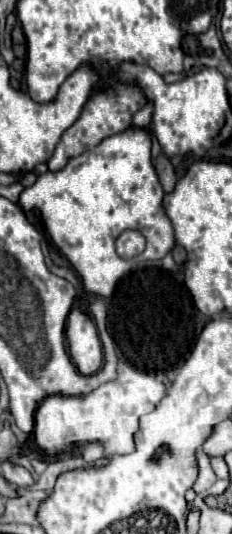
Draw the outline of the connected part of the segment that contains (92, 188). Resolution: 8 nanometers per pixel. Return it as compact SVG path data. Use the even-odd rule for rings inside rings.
M130 127L124 133L106 137L92 151L72 157L60 171L38 175L32 187L20 193L20 207L38 209L48 235L68 257L84 283L88 295L108 297L118 279L136 263L162 259L174 247L174 231L162 211L164 189L152 163L152 143L146 129ZM126 229L136 229L146 237L146 249L134 259L120 259L114 243Z

